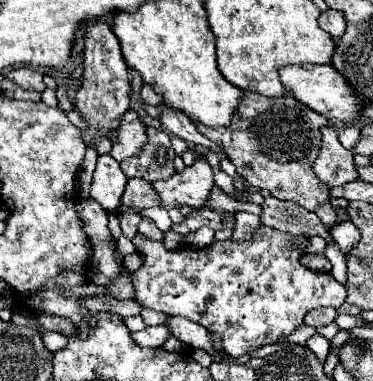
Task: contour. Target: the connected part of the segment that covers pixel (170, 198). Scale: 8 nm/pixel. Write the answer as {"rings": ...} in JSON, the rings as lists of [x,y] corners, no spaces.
{"rings":[[[195,161],[185,171],[175,173],[171,179],[153,183],[153,189],[159,195],[159,205],[165,209],[183,205],[197,209],[207,201],[207,195],[213,189],[211,165],[207,161]]]}

